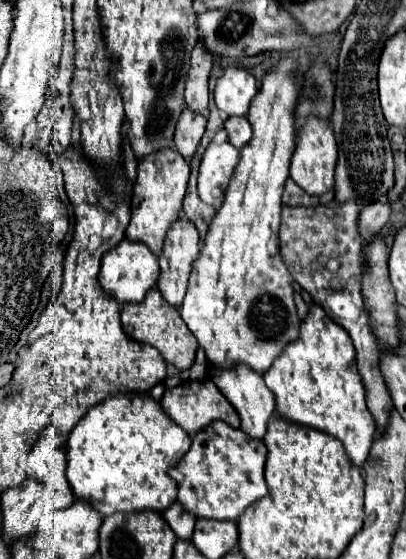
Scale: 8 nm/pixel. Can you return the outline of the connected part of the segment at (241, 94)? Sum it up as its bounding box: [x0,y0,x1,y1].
[214,67,258,115]

